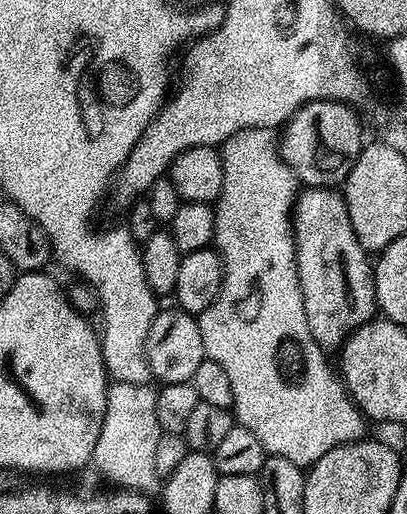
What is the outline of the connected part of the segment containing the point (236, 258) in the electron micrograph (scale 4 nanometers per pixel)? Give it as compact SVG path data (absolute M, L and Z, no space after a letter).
M248 128L237 132L230 140L225 141L219 148L221 154L221 165L223 166L223 193L231 194L237 192L237 204L225 204L226 202L214 202L209 205L211 210L211 242L209 243L209 254L213 256L219 270L219 290L207 306L207 310L199 313L197 325L199 326L199 338L203 338L203 350L206 356L215 358L215 362L221 363L231 378L231 387L235 390L235 406L233 412L236 419L242 424L251 426L255 434L259 434L259 442L263 442L266 453L271 456L282 456L291 458L291 462L302 466L311 466L327 450L335 450L341 444L353 444L366 435L366 417L360 408L353 403L352 396L345 390L344 383L331 365L325 361L326 349L311 338L311 329L307 326L307 314L303 310L303 294L301 283L297 273L297 247L293 241L293 204L299 195L299 181L297 176L287 166L287 162L281 160L281 149L278 137L271 128Z

